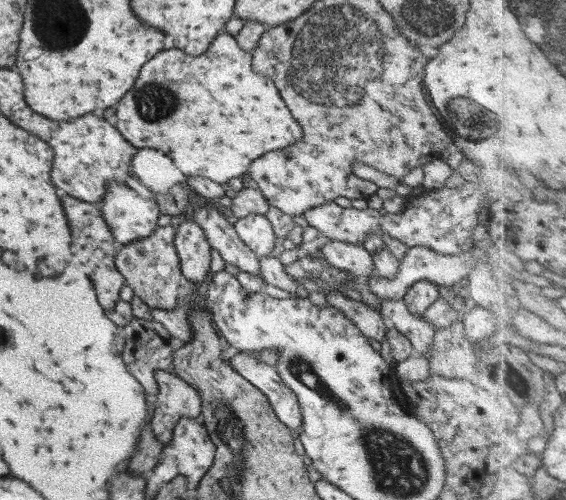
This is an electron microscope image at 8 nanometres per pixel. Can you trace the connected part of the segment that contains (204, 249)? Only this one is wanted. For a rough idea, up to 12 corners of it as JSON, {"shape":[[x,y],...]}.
{"shape":[[193,220],[175,230],[173,243],[184,280],[202,284],[211,246]]}

